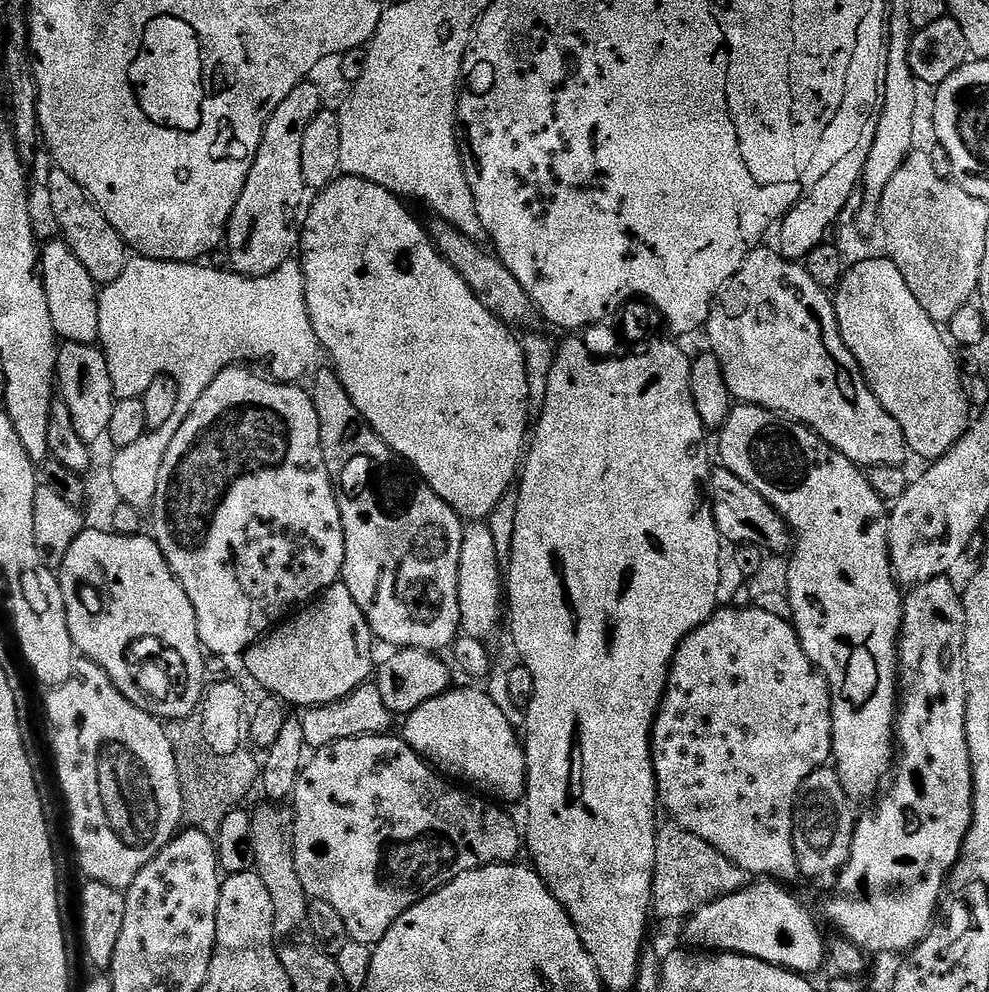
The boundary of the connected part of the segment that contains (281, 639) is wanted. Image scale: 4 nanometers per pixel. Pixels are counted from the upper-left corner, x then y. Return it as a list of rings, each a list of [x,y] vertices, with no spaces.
[[[343,582],[331,584],[325,592],[321,592],[315,600],[311,601],[307,606],[301,607],[291,618],[283,621],[279,626],[272,629],[267,636],[256,641],[247,652],[243,653],[242,661],[248,667],[247,675],[251,679],[257,680],[263,688],[265,693],[276,696],[278,699],[283,700],[285,705],[292,706],[297,704],[300,710],[307,710],[309,708],[317,708],[319,704],[329,704],[335,700],[341,700],[346,694],[350,694],[358,686],[369,683],[371,674],[374,672],[374,664],[372,668],[372,648],[374,644],[374,637],[372,630],[368,625],[368,619],[362,614],[362,610],[358,606],[358,602],[354,602],[353,596],[350,595],[350,590],[346,590]]]

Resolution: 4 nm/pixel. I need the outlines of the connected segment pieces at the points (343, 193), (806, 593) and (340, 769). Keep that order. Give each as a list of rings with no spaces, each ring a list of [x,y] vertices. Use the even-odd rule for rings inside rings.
[[[341,175],[339,178],[332,181],[322,189],[319,189],[315,193],[316,201],[312,204],[312,209],[308,212],[308,217],[303,217],[302,231],[300,233],[300,243],[298,245],[298,259],[302,270],[304,271],[304,277],[306,278],[306,306],[308,307],[308,313],[310,314],[310,322],[314,326],[314,334],[320,339],[321,349],[325,353],[329,352],[332,355],[332,361],[330,361],[331,367],[338,374],[338,378],[342,382],[342,386],[346,390],[346,394],[350,394],[350,398],[354,402],[354,406],[364,415],[364,421],[370,425],[371,428],[377,432],[388,443],[388,447],[400,457],[401,460],[409,463],[415,468],[416,473],[420,475],[423,483],[430,485],[434,492],[444,499],[450,507],[456,511],[459,516],[463,517],[465,521],[483,521],[485,518],[491,516],[492,511],[498,506],[498,502],[506,495],[509,495],[510,489],[508,488],[517,483],[518,473],[522,468],[522,461],[526,455],[526,445],[530,440],[530,416],[528,420],[528,404],[533,403],[532,395],[530,394],[530,386],[528,385],[528,371],[526,370],[526,362],[524,361],[524,345],[518,339],[511,327],[505,324],[504,321],[499,320],[497,316],[492,314],[486,306],[482,306],[482,302],[472,293],[470,286],[463,278],[458,274],[458,270],[454,270],[454,266],[450,266],[450,262],[446,257],[440,253],[432,242],[432,238],[427,227],[424,228],[418,221],[412,217],[412,212],[407,208],[409,205],[405,203],[401,197],[396,193],[386,190],[382,186],[378,186],[374,182],[370,182],[366,178],[358,178],[357,176]]]
[[[737,403],[728,416],[728,421],[719,429],[718,435],[720,435],[719,463],[734,474],[738,474],[742,482],[754,486],[754,490],[758,490],[758,494],[762,494],[762,498],[766,498],[766,502],[770,502],[770,506],[774,506],[776,513],[787,522],[788,531],[794,537],[794,547],[790,552],[792,561],[788,564],[788,586],[786,585],[790,606],[793,607],[790,623],[802,642],[802,650],[806,650],[810,662],[828,681],[828,693],[832,696],[832,760],[835,770],[840,775],[846,794],[851,796],[853,801],[868,799],[871,801],[877,795],[875,792],[880,787],[880,791],[885,787],[894,768],[894,733],[898,711],[898,645],[900,627],[904,621],[905,593],[892,572],[892,559],[888,553],[889,505],[880,497],[880,493],[869,480],[867,471],[862,470],[861,465],[846,458],[846,454],[842,454],[837,448],[831,448],[821,436],[806,425],[790,420],[778,412],[771,412],[753,404]]]
[[[396,734],[346,738],[342,742],[334,742],[328,748],[315,749],[311,753],[310,759],[303,765],[300,776],[297,778],[296,788],[290,797],[290,808],[294,813],[294,856],[291,860],[297,866],[296,880],[302,882],[309,898],[330,902],[330,906],[334,906],[334,910],[338,910],[338,914],[342,914],[351,939],[369,946],[376,945],[384,937],[386,930],[390,930],[390,926],[394,926],[394,922],[399,916],[406,914],[406,910],[410,910],[419,900],[426,899],[429,894],[446,886],[451,880],[457,880],[462,874],[484,868],[488,864],[511,864],[519,857],[516,855],[522,852],[522,828],[521,825],[519,828],[512,821],[510,813],[503,812],[504,808],[499,803],[493,802],[483,795],[473,794],[471,791],[457,786],[451,779],[445,778],[427,759],[420,756],[415,749]]]

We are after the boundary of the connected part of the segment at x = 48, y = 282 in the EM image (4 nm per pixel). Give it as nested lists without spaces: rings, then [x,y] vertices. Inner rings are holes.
[[[63,242],[43,245],[42,275],[46,302],[50,302],[50,318],[54,322],[54,330],[61,341],[69,344],[95,345],[100,338],[98,330],[98,306],[100,298],[98,285],[90,278],[86,266],[78,262],[68,245]]]

